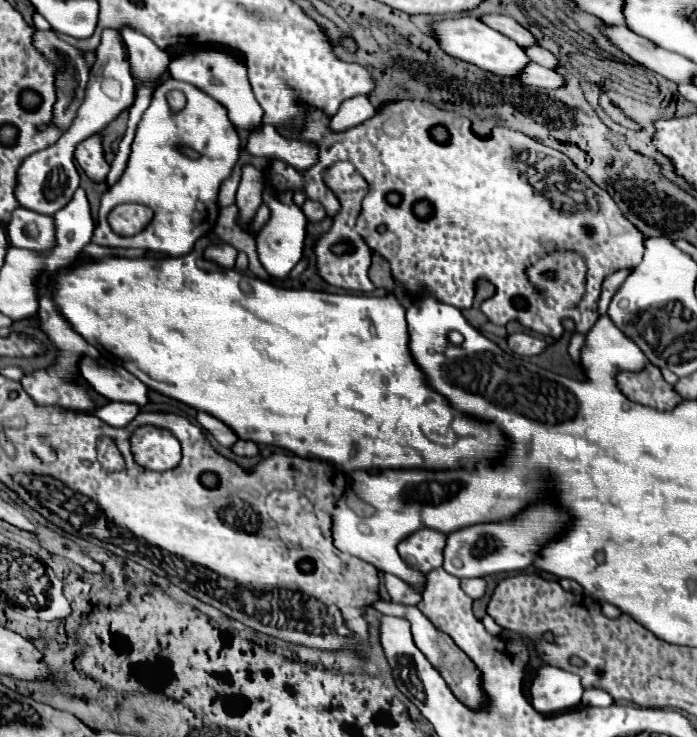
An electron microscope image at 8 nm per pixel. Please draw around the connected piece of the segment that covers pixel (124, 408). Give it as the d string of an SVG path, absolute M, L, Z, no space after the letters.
M108 402L108 404L92 410L92 414L96 414L100 420L104 420L106 424L116 426L116 428L126 426L138 412L140 412L140 406L130 404L130 402Z

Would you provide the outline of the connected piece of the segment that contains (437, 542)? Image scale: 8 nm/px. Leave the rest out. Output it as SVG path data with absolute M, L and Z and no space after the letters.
M420 528L398 544L398 554L410 568L426 574L442 566L444 546L446 546L446 534L430 528Z

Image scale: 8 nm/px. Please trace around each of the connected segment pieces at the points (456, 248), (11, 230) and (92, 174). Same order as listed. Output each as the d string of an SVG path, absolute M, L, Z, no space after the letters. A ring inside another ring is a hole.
M400 100L386 104L368 122L362 122L360 126L354 126L340 134L332 134L328 122L330 118L320 114L318 110L312 110L308 114L308 122L302 134L300 132L290 134L286 130L280 130L288 138L310 140L318 144L320 158L316 166L312 166L312 170L298 172L284 162L270 160L270 164L266 166L266 176L274 190L304 188L306 196L318 200L326 208L328 216L336 216L340 210L340 202L334 196L334 192L328 190L328 186L324 184L322 174L328 166L332 166L338 160L354 164L354 168L368 182L368 194L364 196L356 224L358 234L366 240L366 244L374 252L378 252L390 262L394 278L398 278L406 286L412 300L418 298L420 288L426 288L438 300L450 306L456 306L460 310L472 308L472 294L476 294L476 282L480 278L486 278L494 284L496 292L494 296L490 296L480 304L480 310L488 316L492 324L504 326L510 320L520 320L524 328L558 340L564 334L562 318L572 318L576 326L574 330L586 334L600 316L598 298L602 280L616 270L634 268L642 260L644 236L640 234L640 230L636 230L636 226L632 226L632 222L628 222L628 218L624 218L624 214L620 214L620 208L610 198L610 194L600 186L596 186L568 156L532 140L522 132L496 126L490 136L480 138L470 130L468 118L440 110L434 104L422 100ZM436 124L444 124L448 128L450 140L446 144L438 144L432 140L430 130ZM388 194L398 194L400 202L390 204ZM378 226L384 226L384 230L380 232ZM554 250L578 252L580 256L584 256L588 268L586 296L576 308L562 310L559 314L552 314L552 310L548 310L544 298L540 298L540 292L532 286L532 282L526 276L526 270L542 254ZM516 296L526 300L526 306L522 310L518 310L512 302Z
M18 206L12 212L12 220L8 222L8 238L12 246L28 248L28 250L50 250L56 244L52 216L44 216L32 210Z
M98 134L82 140L82 142L76 146L74 158L76 158L76 162L80 164L80 168L86 172L86 176L88 176L90 180L94 180L94 182L106 180L106 174L108 174L110 166L108 166L108 162L104 160L104 150L102 150L100 136L98 136Z

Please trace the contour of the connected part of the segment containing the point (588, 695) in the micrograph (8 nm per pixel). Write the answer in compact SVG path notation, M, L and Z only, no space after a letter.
M588 688L584 690L582 704L584 706L610 706L614 700L610 694L606 694L602 688Z

